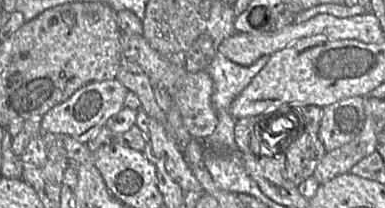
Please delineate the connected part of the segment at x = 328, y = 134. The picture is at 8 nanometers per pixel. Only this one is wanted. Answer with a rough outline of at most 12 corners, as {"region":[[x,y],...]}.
{"region":[[365,97],[322,107],[326,151],[354,140],[365,123]]}

